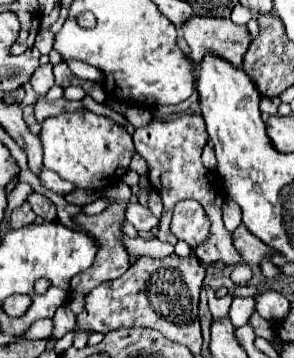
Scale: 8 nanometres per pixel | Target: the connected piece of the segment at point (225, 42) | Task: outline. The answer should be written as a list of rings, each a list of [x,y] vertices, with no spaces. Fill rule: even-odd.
[[[193,16],[183,24],[183,38],[189,46],[189,58],[199,64],[205,54],[219,56],[233,66],[241,66],[243,56],[251,44],[245,26],[237,26],[231,18]]]

